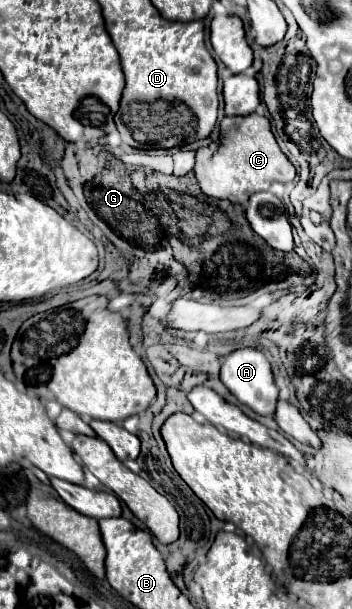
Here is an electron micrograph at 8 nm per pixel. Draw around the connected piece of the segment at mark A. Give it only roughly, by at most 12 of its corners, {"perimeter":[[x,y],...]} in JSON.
{"perimeter":[[238,349],[220,377],[240,403],[274,415],[278,387],[258,349]]}

